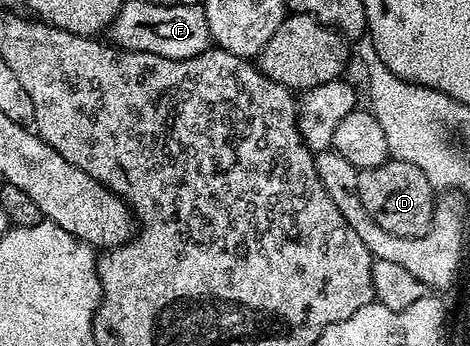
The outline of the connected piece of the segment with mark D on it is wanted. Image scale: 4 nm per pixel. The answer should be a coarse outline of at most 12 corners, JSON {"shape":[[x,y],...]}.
{"shape":[[417,165],[358,170],[358,197],[386,233],[417,239],[438,195]]}

